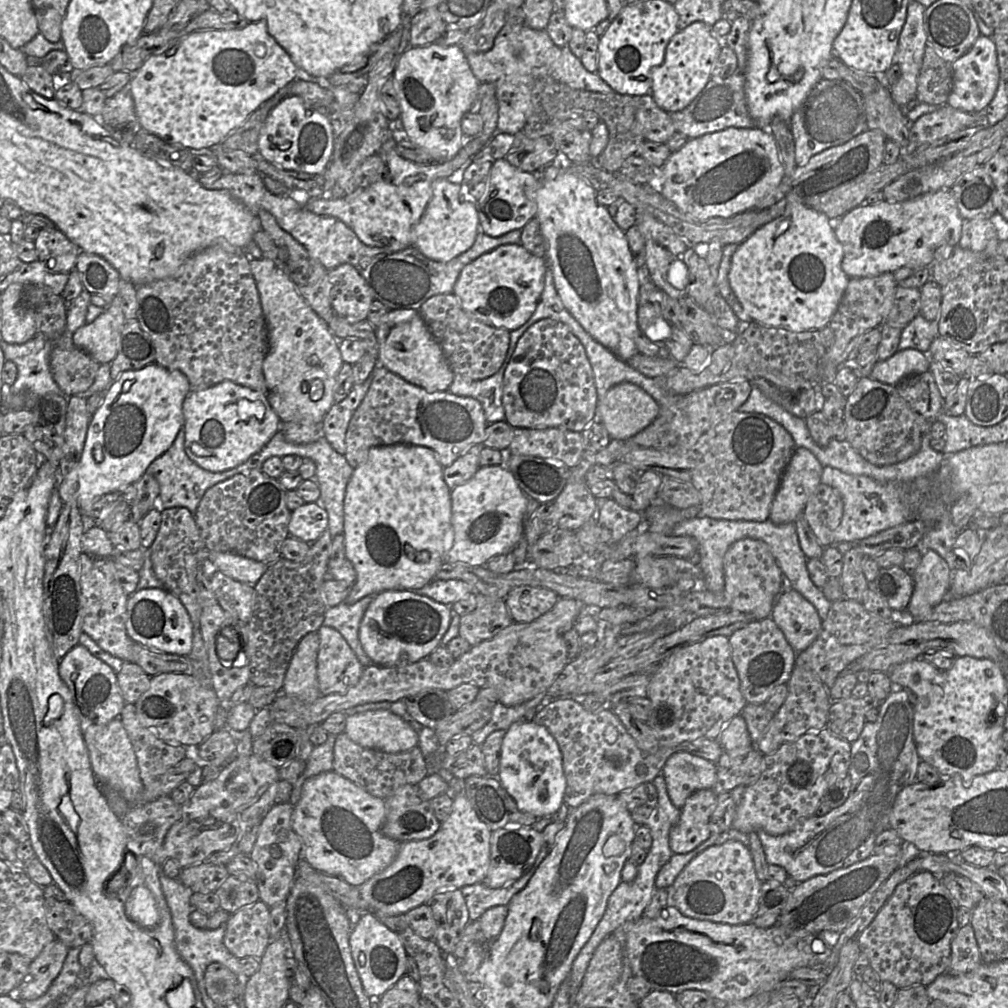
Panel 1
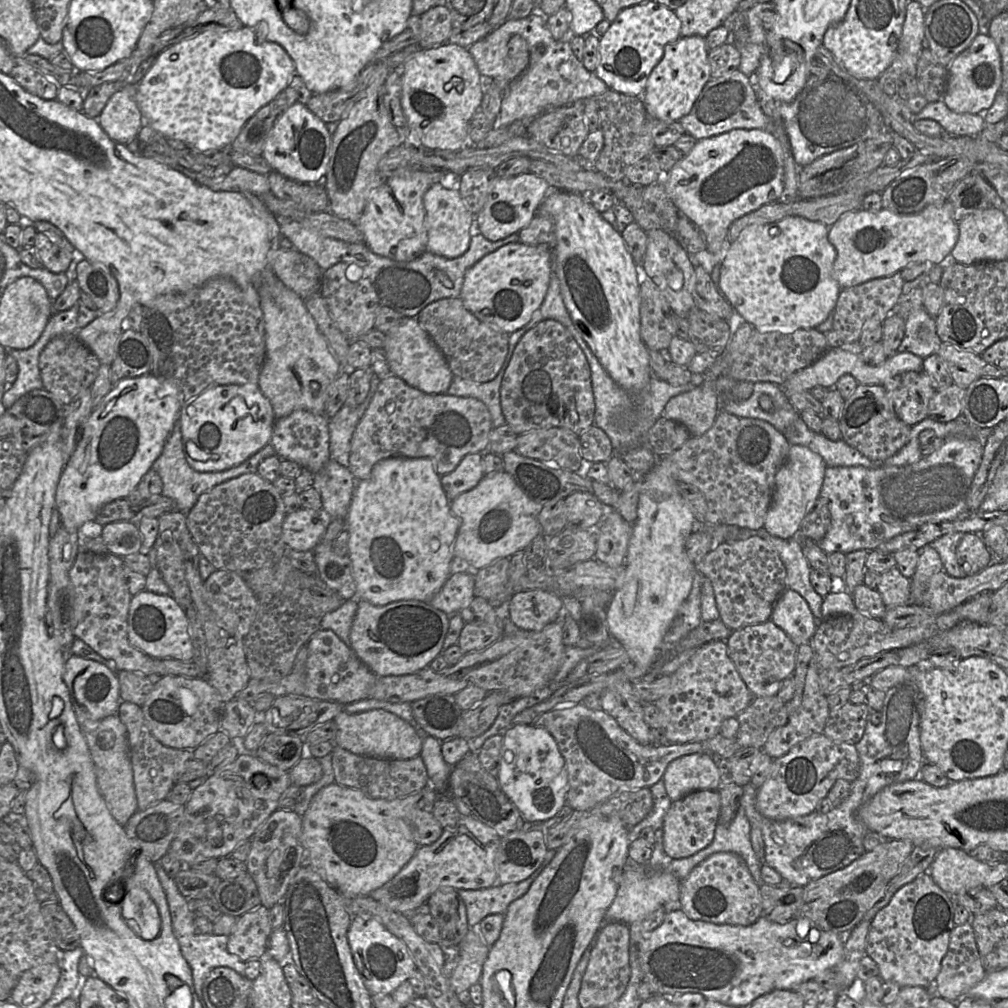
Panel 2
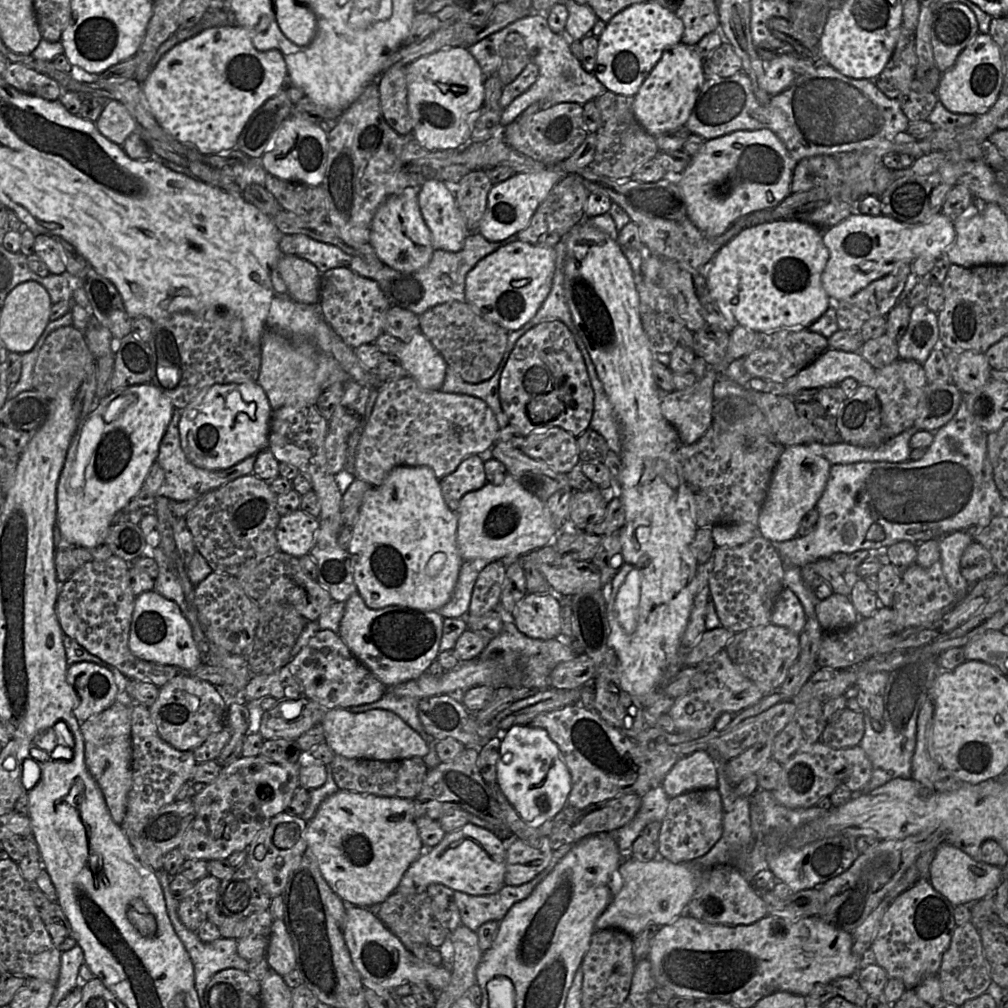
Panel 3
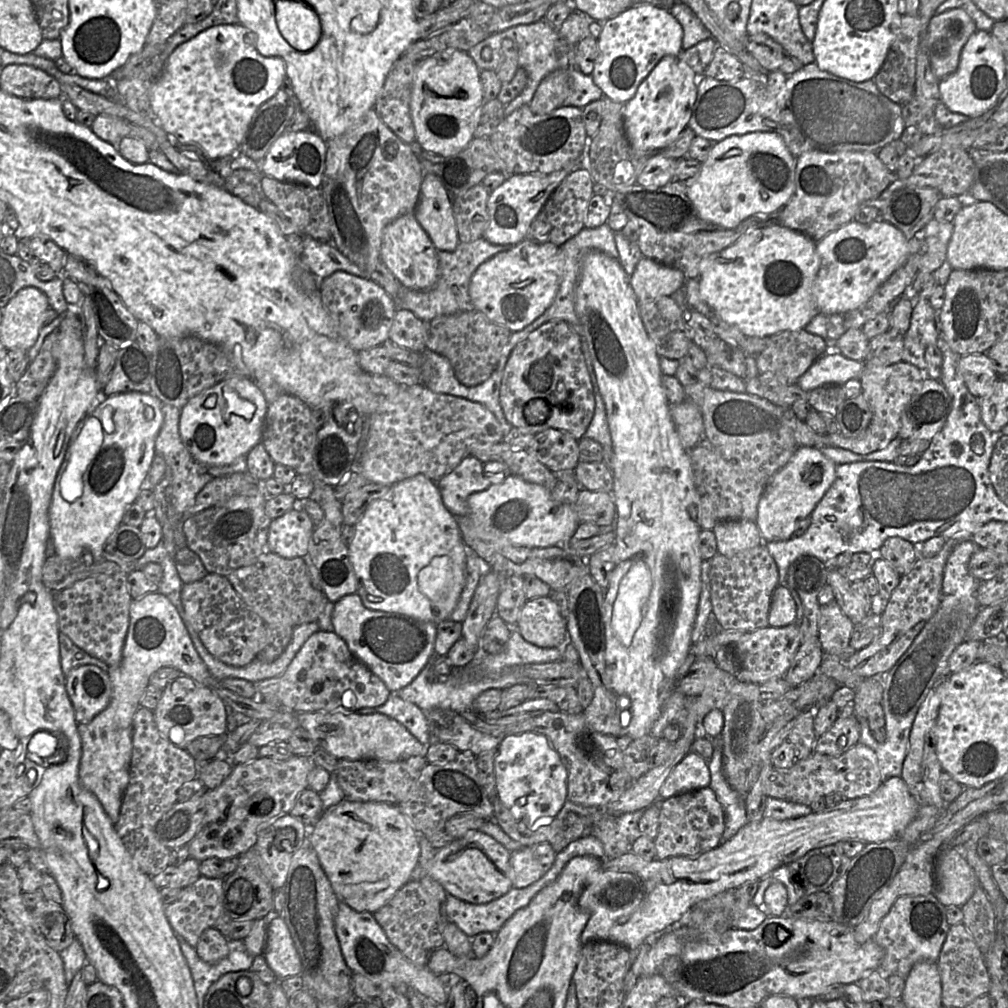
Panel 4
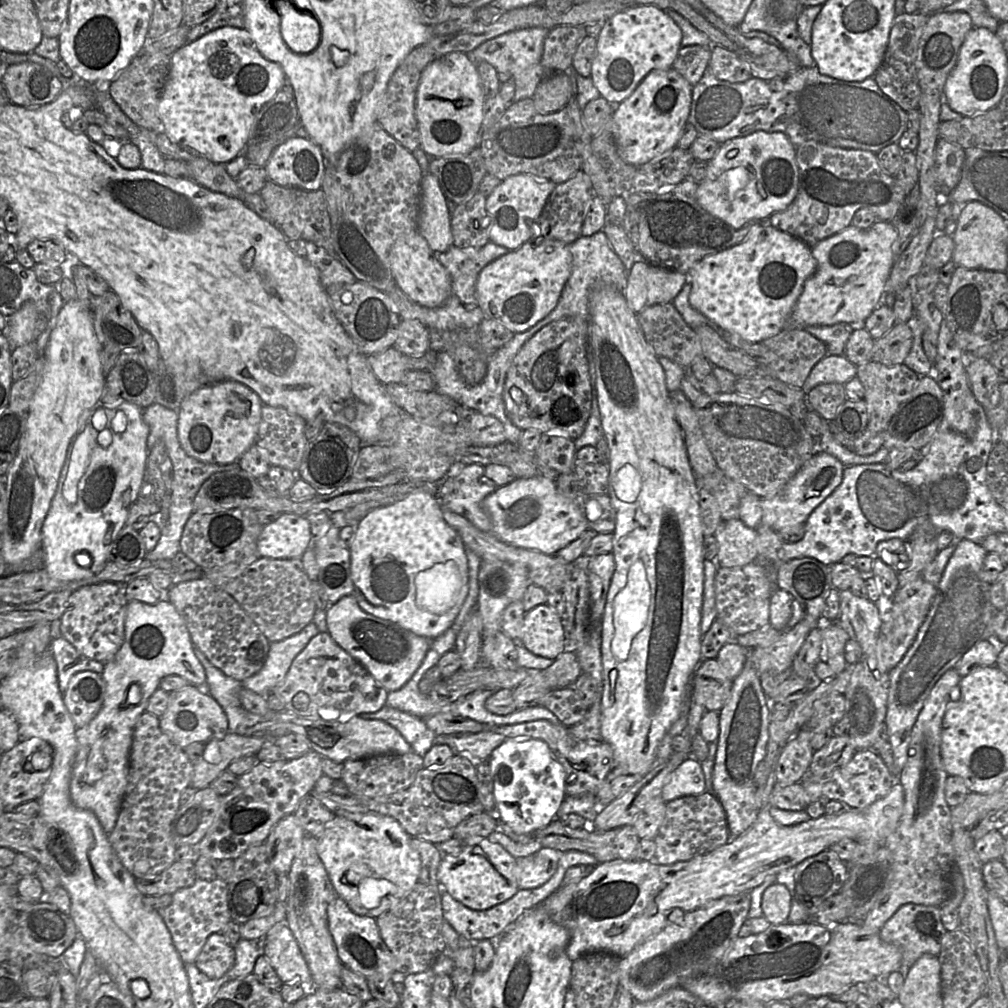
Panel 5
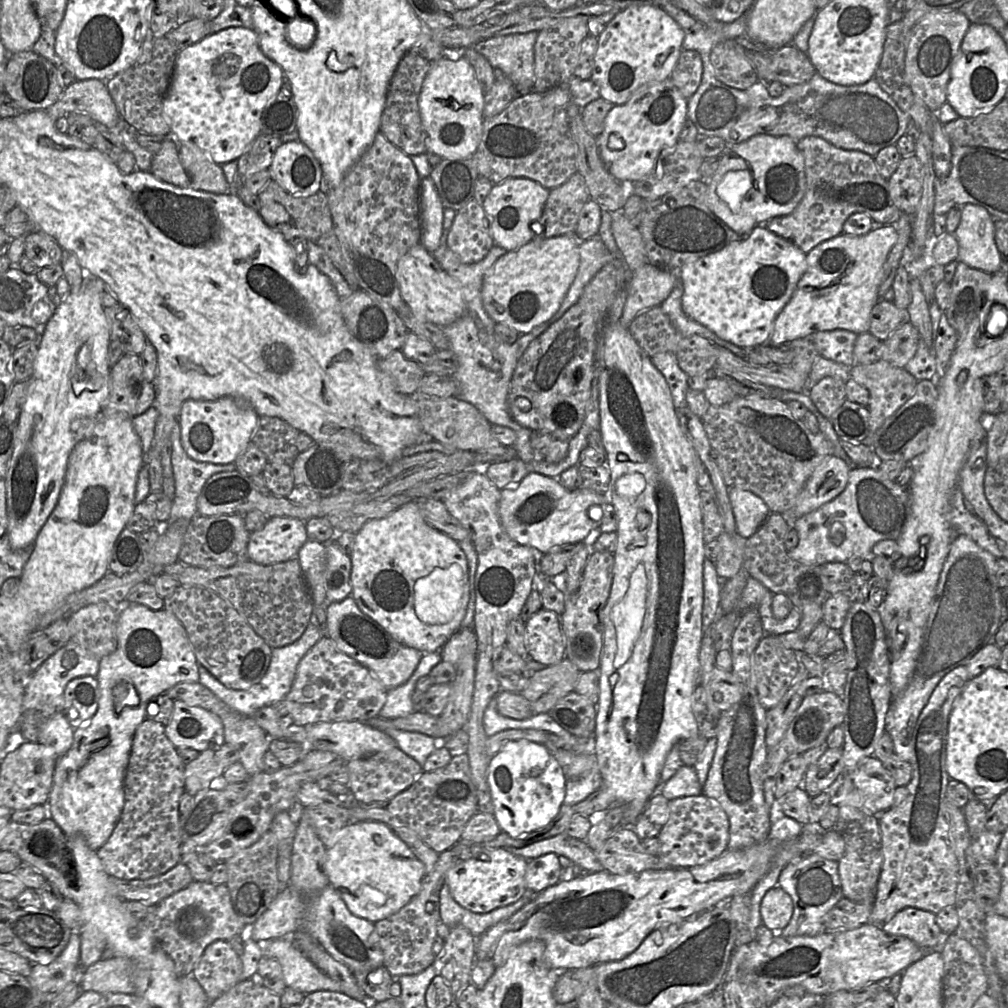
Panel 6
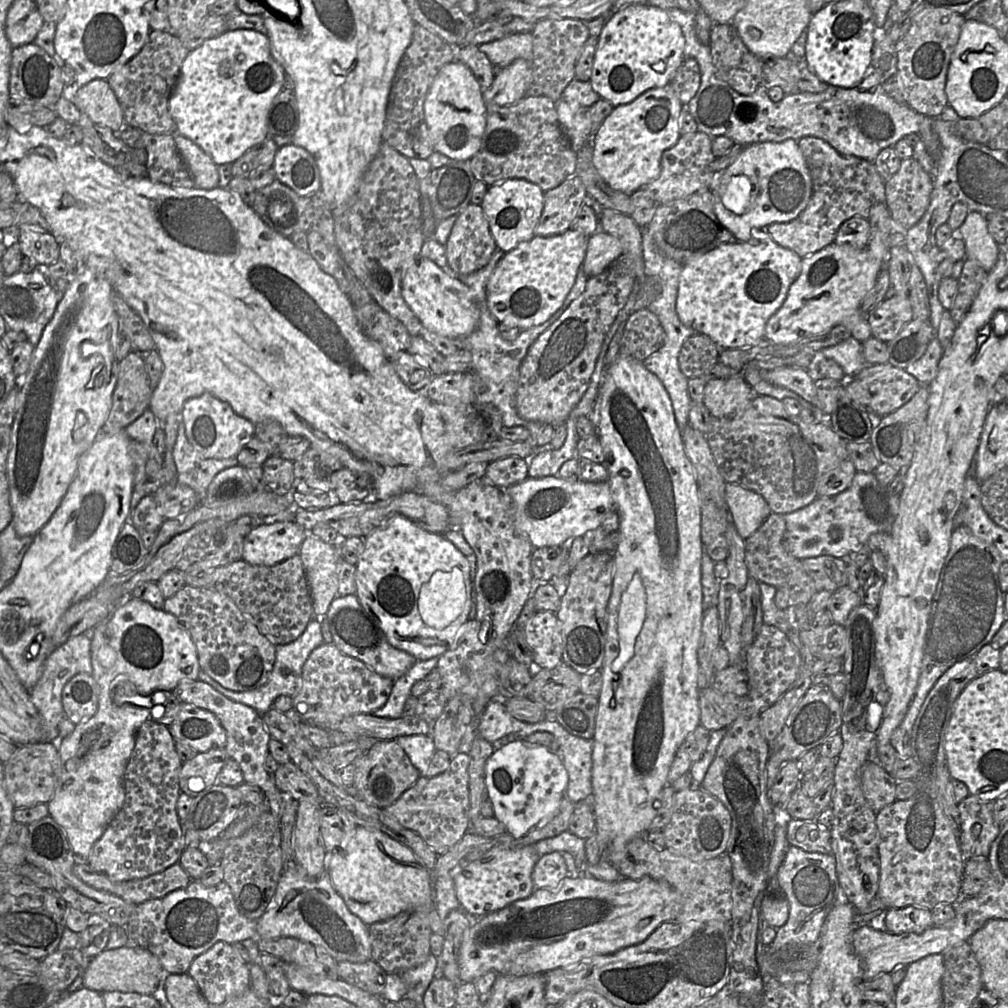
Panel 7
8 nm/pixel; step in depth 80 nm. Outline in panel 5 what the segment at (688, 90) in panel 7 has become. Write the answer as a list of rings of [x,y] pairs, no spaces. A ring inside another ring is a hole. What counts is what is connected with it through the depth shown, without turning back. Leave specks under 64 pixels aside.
[[[701,45],[681,47],[672,68],[694,86],[708,68],[710,57],[711,47]]]

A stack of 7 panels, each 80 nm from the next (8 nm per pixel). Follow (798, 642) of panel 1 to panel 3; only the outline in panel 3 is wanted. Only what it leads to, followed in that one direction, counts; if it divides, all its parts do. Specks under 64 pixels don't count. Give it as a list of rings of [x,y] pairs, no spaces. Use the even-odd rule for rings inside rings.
[[[783,588],[775,600],[770,623],[786,627],[796,634],[800,634],[807,621],[802,603],[796,594]]]

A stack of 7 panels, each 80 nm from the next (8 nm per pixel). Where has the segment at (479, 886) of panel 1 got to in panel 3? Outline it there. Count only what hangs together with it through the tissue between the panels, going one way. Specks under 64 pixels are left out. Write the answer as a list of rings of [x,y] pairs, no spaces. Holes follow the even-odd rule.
[[[564,845],[553,851],[548,866],[525,884],[504,885],[497,893],[482,896],[454,891],[453,897],[460,912],[462,925],[476,932],[481,925],[488,921],[500,922],[514,904],[530,896],[535,887],[554,869],[573,845]]]

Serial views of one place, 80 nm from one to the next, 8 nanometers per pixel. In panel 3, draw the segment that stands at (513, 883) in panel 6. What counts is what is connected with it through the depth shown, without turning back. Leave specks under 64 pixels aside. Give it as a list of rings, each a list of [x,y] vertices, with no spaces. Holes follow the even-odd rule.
[[[467,823],[454,832],[446,833],[437,846],[422,853],[407,869],[395,891],[427,892],[430,884],[437,883],[473,896],[491,895],[505,885],[505,869],[505,841],[492,831]]]

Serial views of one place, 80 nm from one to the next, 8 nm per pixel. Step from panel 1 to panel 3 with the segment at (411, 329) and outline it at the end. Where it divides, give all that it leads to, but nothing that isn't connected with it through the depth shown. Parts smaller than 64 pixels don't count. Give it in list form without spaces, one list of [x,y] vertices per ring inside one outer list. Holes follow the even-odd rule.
[[[417,332],[408,342],[400,343],[396,356],[400,359],[408,376],[422,388],[440,390],[448,364],[426,336]]]

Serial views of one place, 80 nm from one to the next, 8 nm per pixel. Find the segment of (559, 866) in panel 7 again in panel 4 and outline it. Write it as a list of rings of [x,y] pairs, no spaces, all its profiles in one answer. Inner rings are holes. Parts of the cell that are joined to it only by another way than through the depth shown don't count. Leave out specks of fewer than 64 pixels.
[[[549,843],[527,846],[511,852],[512,882],[515,888],[527,887],[543,877],[555,862],[557,852]]]

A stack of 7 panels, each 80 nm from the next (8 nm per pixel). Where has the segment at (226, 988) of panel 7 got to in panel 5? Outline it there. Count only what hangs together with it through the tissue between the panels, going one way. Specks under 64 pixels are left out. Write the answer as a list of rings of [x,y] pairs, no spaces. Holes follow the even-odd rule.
[[[221,932],[211,934],[195,962],[197,968],[211,979],[225,975],[235,962],[235,950]]]

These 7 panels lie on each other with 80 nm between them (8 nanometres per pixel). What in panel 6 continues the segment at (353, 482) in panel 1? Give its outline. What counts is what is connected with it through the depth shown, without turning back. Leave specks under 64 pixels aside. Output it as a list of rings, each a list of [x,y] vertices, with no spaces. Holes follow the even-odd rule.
[[[410,501],[386,517],[367,521],[357,532],[351,553],[352,596],[358,607],[400,643],[422,653],[440,651],[461,628],[469,598],[469,568],[459,543],[430,526],[417,501]]]

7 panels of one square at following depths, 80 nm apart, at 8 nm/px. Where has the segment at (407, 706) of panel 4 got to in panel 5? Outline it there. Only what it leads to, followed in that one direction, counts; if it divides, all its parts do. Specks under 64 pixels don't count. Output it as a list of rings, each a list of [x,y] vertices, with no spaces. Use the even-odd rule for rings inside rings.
[[[384,705],[377,712],[355,716],[368,720],[382,720],[393,726],[409,743],[412,752],[423,758],[434,745],[436,734],[427,727],[425,720],[408,712]]]

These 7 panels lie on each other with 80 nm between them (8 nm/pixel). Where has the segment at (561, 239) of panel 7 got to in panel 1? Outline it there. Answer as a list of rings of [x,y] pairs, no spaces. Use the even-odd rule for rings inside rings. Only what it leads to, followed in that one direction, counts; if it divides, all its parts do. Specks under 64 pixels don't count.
[[[521,244],[500,245],[467,264],[452,293],[474,319],[512,331],[524,325],[534,313],[544,289],[547,268],[545,257],[533,255]]]

